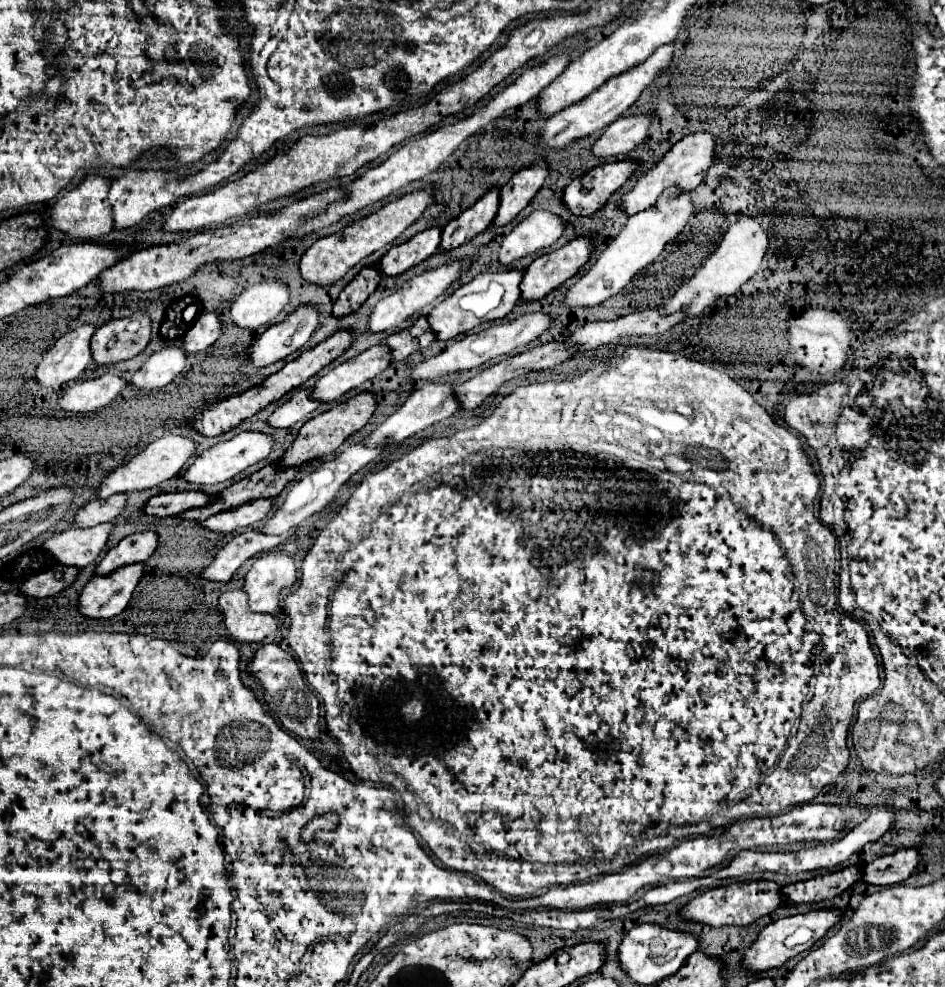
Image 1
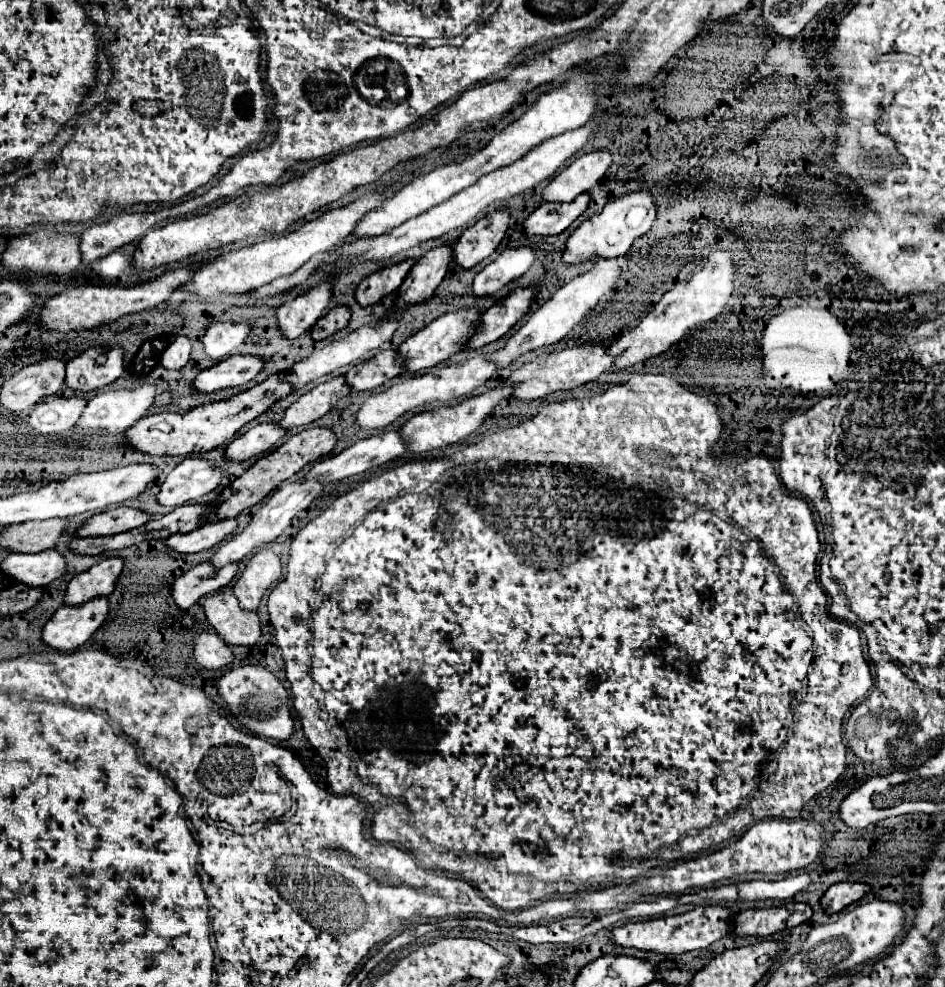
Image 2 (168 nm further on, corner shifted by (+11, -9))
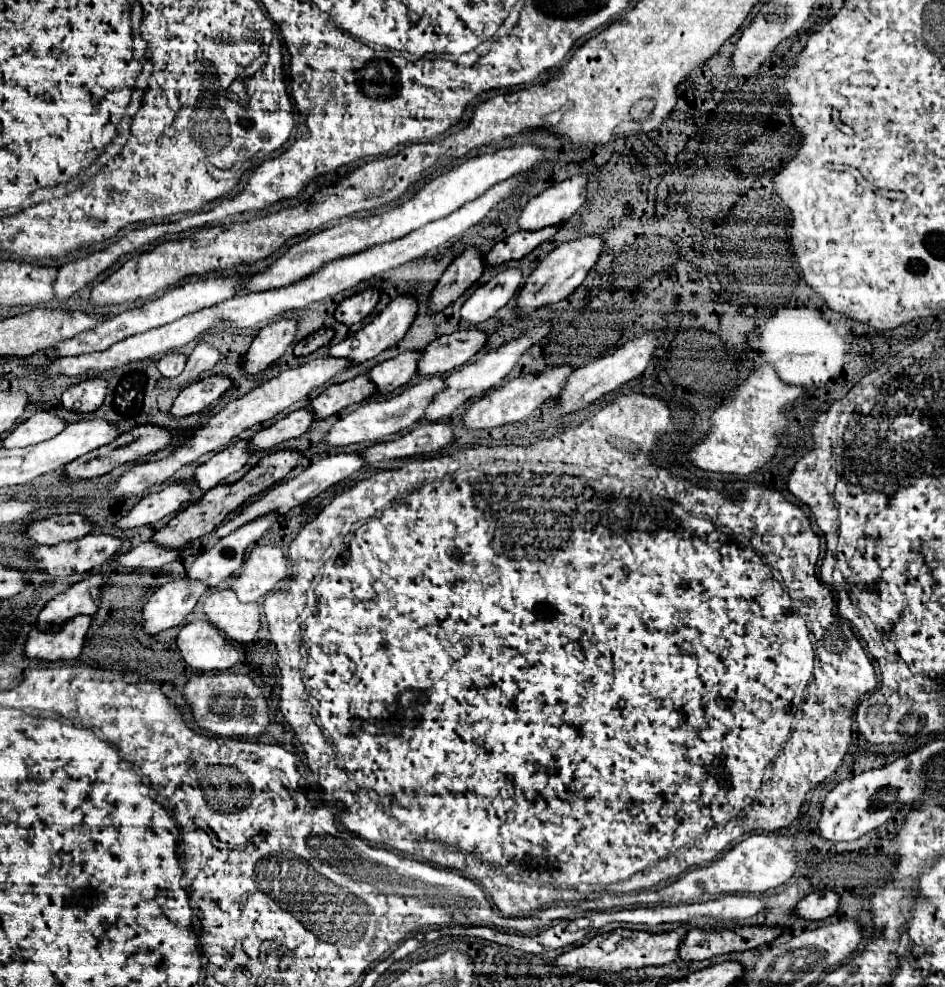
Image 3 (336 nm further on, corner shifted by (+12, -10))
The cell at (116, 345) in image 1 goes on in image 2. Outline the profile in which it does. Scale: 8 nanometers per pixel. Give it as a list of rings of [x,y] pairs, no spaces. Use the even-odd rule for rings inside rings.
[[[93,347],[67,363],[65,385],[75,393],[97,391],[111,385],[121,375],[123,375],[123,351],[111,349],[103,353]]]

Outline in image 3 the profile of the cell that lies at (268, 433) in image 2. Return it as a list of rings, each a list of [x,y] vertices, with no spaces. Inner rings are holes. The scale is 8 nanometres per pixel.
[[[238,440],[232,446],[216,452],[208,462],[198,466],[196,470],[196,482],[202,490],[210,490],[222,480],[226,480],[230,474],[242,470],[246,462],[254,456],[254,452],[248,448],[250,440]]]

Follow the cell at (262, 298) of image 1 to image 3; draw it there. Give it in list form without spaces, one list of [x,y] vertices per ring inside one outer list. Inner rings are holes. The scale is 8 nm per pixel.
[[[198,342],[194,352],[188,356],[184,372],[176,380],[174,378],[166,380],[166,386],[176,386],[176,384],[184,384],[188,380],[200,378],[204,372],[212,370],[220,358],[222,358],[222,352],[216,346],[212,346],[208,342]]]

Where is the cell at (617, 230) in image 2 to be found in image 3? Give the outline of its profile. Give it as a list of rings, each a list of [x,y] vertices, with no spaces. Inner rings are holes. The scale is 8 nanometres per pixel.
[[[588,234],[588,236],[580,236],[576,240],[564,242],[558,248],[554,248],[542,262],[540,266],[528,276],[528,280],[524,282],[520,294],[518,294],[518,306],[520,306],[520,316],[526,316],[530,310],[536,310],[540,306],[546,304],[554,304],[564,300],[568,294],[572,294],[588,276],[588,272],[592,270],[592,266],[598,262],[600,254],[606,248],[606,236],[600,234]]]

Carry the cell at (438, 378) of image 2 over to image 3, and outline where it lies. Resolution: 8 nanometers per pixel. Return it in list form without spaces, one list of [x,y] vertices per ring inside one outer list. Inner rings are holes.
[[[430,376],[430,378],[422,378],[416,384],[410,384],[396,396],[384,398],[384,400],[374,400],[374,402],[364,402],[362,406],[358,406],[350,414],[342,416],[332,426],[332,430],[326,436],[326,442],[332,446],[348,446],[348,444],[356,444],[356,442],[378,442],[384,436],[408,430],[410,426],[414,426],[416,422],[420,422],[424,418],[426,408],[436,398],[436,394],[440,394],[444,388],[446,388],[446,382],[442,376]]]

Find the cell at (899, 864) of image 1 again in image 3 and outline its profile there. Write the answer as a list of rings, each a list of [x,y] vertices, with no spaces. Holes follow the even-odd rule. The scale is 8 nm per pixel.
[[[820,890],[808,894],[802,902],[798,902],[796,912],[806,920],[824,920],[836,914],[840,908],[840,894],[832,890]]]

